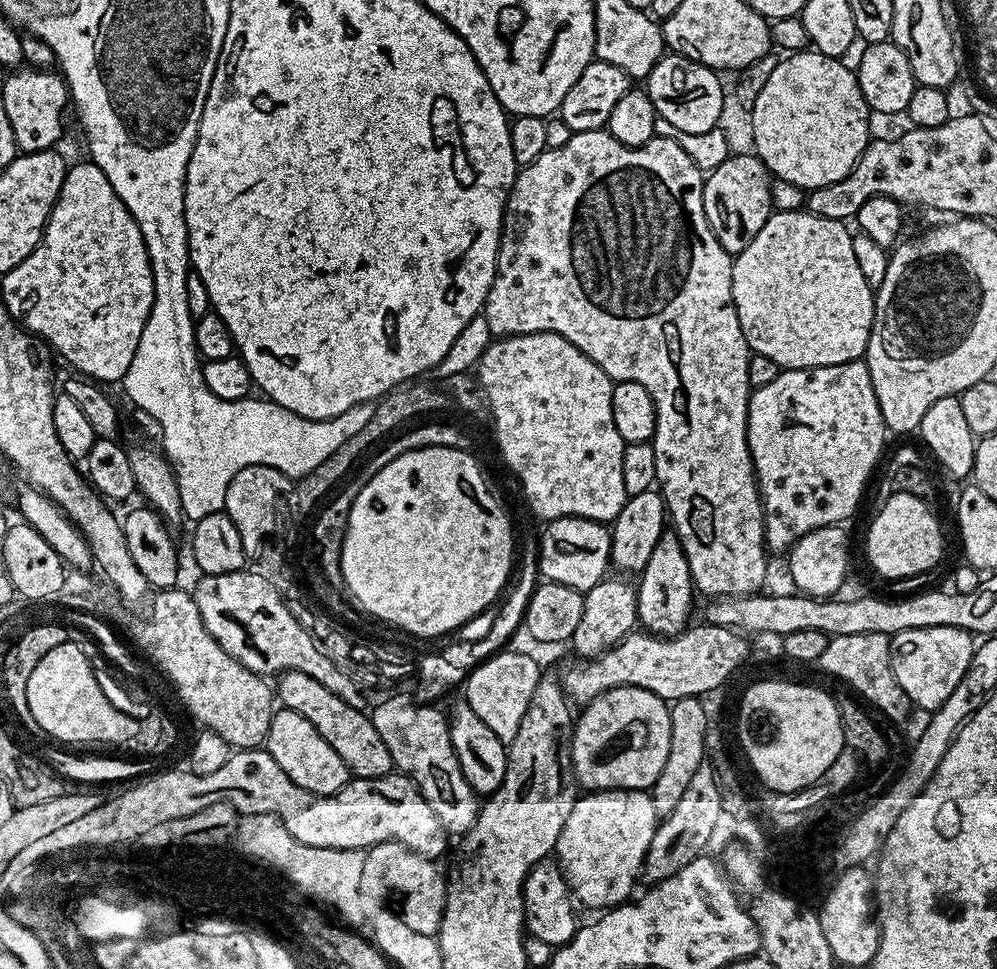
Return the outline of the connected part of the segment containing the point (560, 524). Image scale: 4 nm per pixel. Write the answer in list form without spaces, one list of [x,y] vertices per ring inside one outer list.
[[[567,516],[547,521],[540,536],[540,572],[545,581],[570,586],[586,593],[609,571],[612,556],[612,533],[599,520]]]

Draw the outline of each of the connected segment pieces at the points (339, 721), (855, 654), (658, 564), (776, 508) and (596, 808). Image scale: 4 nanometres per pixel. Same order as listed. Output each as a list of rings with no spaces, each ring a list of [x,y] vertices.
[[[301,672],[279,673],[280,688],[278,684],[278,700],[281,705],[306,718],[330,746],[334,746],[334,754],[346,762],[349,773],[353,777],[361,780],[373,780],[379,776],[389,775],[393,771],[390,750],[386,750],[386,745],[382,743],[382,738],[378,738],[378,731],[372,725],[371,715],[367,711],[350,706],[338,698],[322,682],[310,678],[310,674]]]
[[[887,632],[842,634],[831,637],[826,650],[822,650],[818,668],[826,675],[837,676],[842,683],[849,684],[853,688],[851,691],[861,701],[869,700],[886,719],[893,720],[896,724],[906,723],[908,715],[914,712],[914,705],[909,700],[906,690],[902,690],[902,686],[898,686],[898,678],[894,678],[892,642]]]
[[[666,530],[660,536],[647,564],[637,581],[636,617],[637,623],[648,633],[656,636],[676,636],[689,625],[694,585],[689,573],[681,542],[675,531]]]
[[[863,359],[851,360],[845,364],[834,366],[818,366],[817,368],[789,368],[782,370],[774,382],[766,382],[766,386],[751,389],[748,397],[748,449],[752,455],[752,465],[756,471],[756,485],[760,488],[760,503],[764,506],[764,542],[769,553],[787,553],[806,534],[819,528],[831,528],[843,525],[856,512],[860,499],[864,496],[864,487],[880,460],[880,451],[884,448],[886,429],[882,410],[878,410],[878,398],[874,394],[874,382],[870,382],[870,370]]]
[[[644,790],[592,792],[579,797],[568,819],[566,844],[572,859],[575,887],[588,900],[600,906],[623,904],[633,895],[652,852],[662,813]]]

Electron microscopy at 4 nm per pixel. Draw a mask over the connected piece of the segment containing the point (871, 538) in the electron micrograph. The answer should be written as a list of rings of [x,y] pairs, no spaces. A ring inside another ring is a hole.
[[[893,492],[887,499],[868,528],[868,560],[873,570],[888,580],[904,580],[930,571],[944,552],[944,536],[935,514],[917,496]]]

